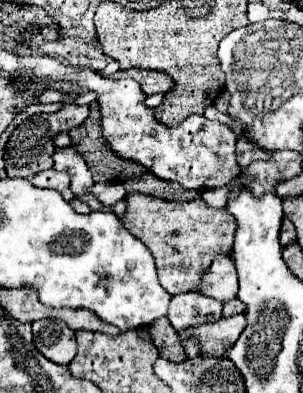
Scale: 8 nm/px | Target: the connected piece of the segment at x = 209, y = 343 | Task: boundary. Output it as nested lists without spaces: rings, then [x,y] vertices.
[[[237,314],[231,318],[221,318],[219,322],[209,324],[209,326],[203,324],[195,330],[187,330],[181,334],[181,338],[199,336],[201,338],[201,354],[225,356],[225,350],[237,342],[237,338],[245,330],[245,326],[247,326],[247,316]]]

